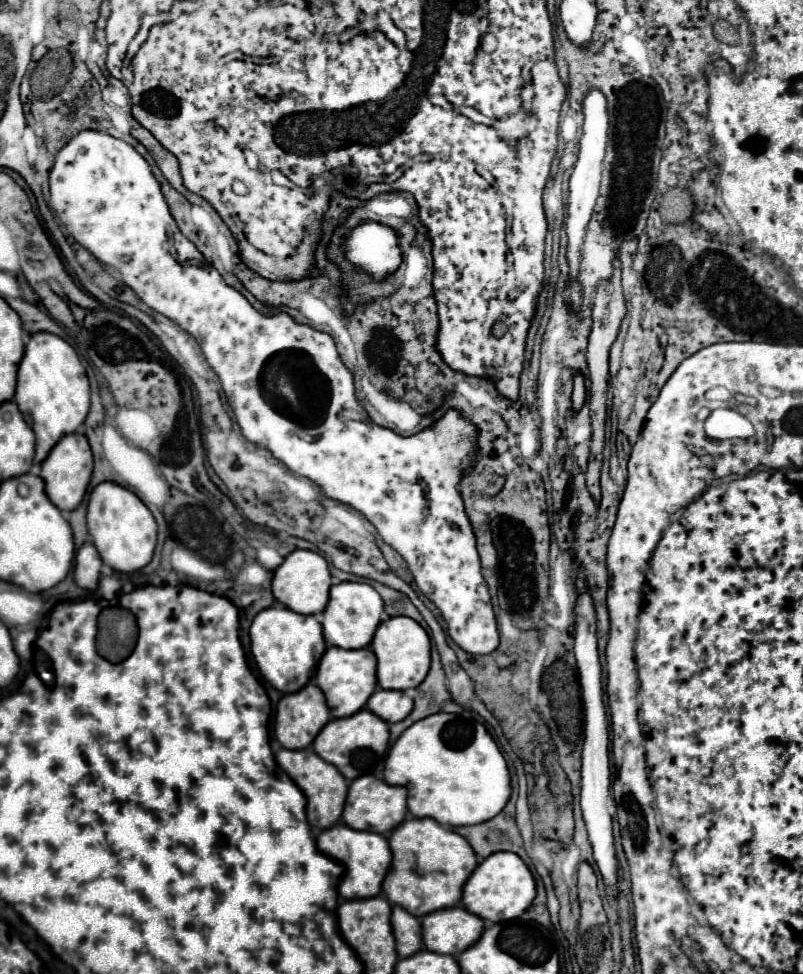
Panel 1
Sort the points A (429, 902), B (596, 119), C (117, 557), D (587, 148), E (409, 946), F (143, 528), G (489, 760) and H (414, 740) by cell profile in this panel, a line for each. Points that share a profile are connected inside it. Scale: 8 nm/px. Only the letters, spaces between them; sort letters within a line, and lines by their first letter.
A
B D
C F
E
G H

